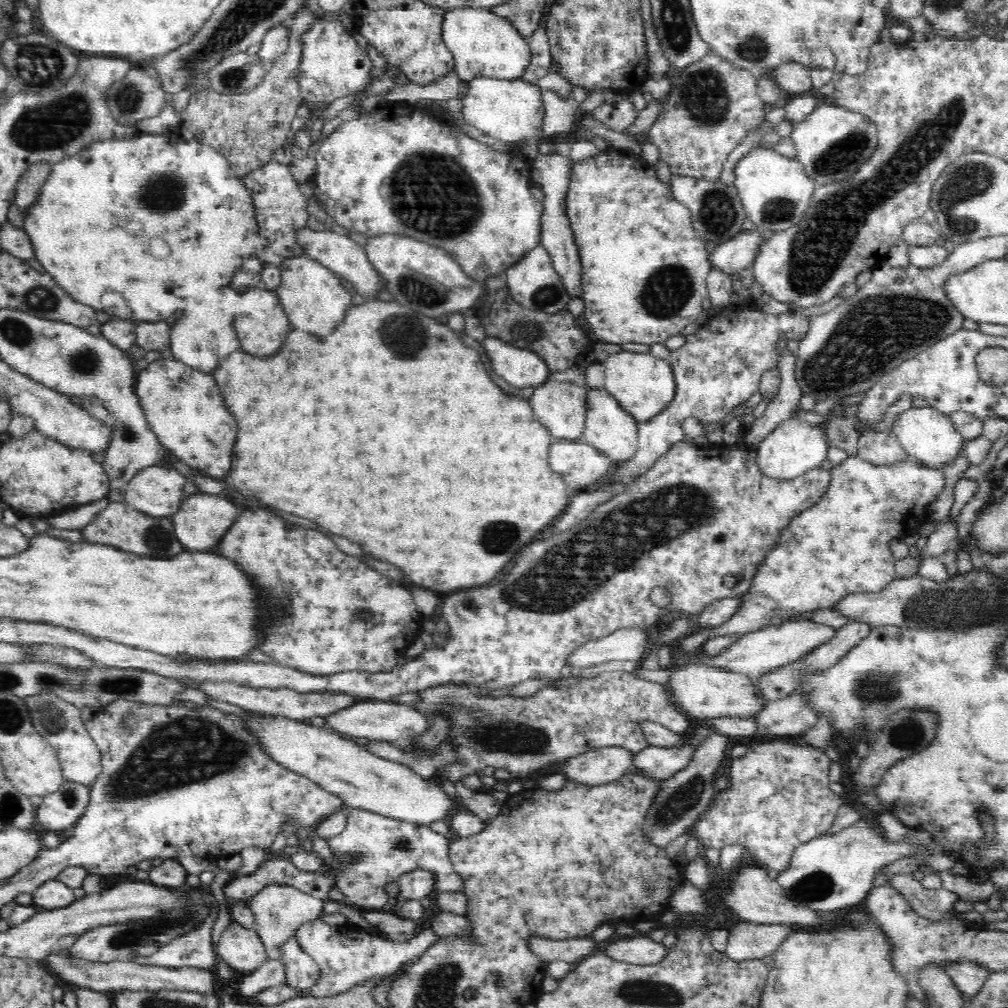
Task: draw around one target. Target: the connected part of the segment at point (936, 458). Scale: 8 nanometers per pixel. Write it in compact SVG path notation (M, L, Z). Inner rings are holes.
M932 407L910 408L902 412L892 426L892 434L909 458L931 470L941 470L952 464L960 456L964 444L963 436L956 430L949 416Z

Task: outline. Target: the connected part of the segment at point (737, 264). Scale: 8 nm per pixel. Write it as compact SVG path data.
M743 231L729 242L716 246L708 255L709 266L724 274L737 275L738 270L752 266L764 238L757 231Z

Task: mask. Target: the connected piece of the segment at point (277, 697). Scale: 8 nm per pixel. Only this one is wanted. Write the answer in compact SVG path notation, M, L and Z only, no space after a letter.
M174 677L173 680L177 680L177 683L181 684L183 688L197 690L202 694L206 694L208 698L213 698L213 700L236 704L240 708L253 710L254 713L266 713L266 715L282 716L301 721L313 717L328 716L328 714L336 713L359 700L350 694L333 693L330 691L300 693L289 688L254 688L230 681L212 681L210 679L198 681L188 677Z

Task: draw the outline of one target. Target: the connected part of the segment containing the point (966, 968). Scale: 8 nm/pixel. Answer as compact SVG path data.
M950 964L946 966L946 973L950 977L954 988L960 993L963 1004L970 1002L982 990L990 972L980 968L977 964Z

